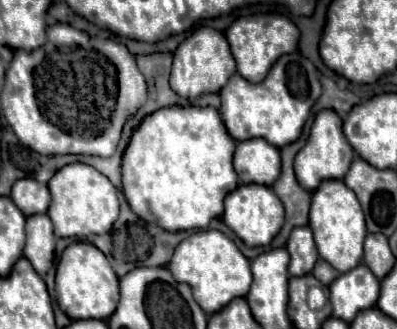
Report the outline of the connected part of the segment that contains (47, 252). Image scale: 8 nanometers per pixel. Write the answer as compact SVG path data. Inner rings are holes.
M45 213L27 217L25 235L27 235L27 241L25 241L23 255L31 261L37 273L45 277L55 257L55 235L53 235L53 225L49 217Z

